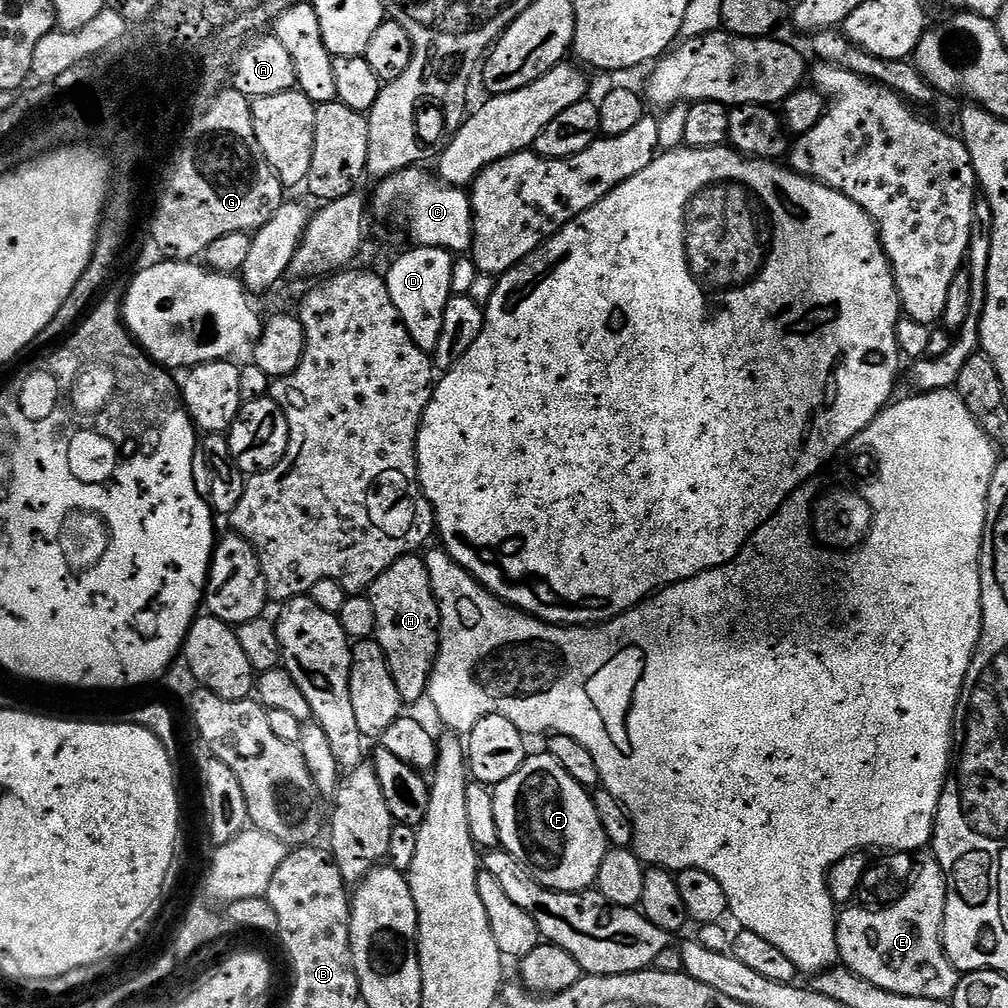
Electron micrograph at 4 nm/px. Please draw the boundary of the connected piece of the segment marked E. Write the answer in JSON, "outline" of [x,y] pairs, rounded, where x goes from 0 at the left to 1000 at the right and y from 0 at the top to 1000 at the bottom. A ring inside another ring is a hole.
{"outline":[[[921,851],[917,862],[912,862],[911,868],[892,893],[882,896],[880,900],[871,900],[873,902],[870,905],[864,905],[861,901],[838,900],[829,914],[829,930],[836,959],[854,968],[859,974],[875,982],[886,983],[887,986],[939,993],[946,986],[953,969],[937,944],[937,904],[941,884],[942,874],[935,859],[929,852]]]}

